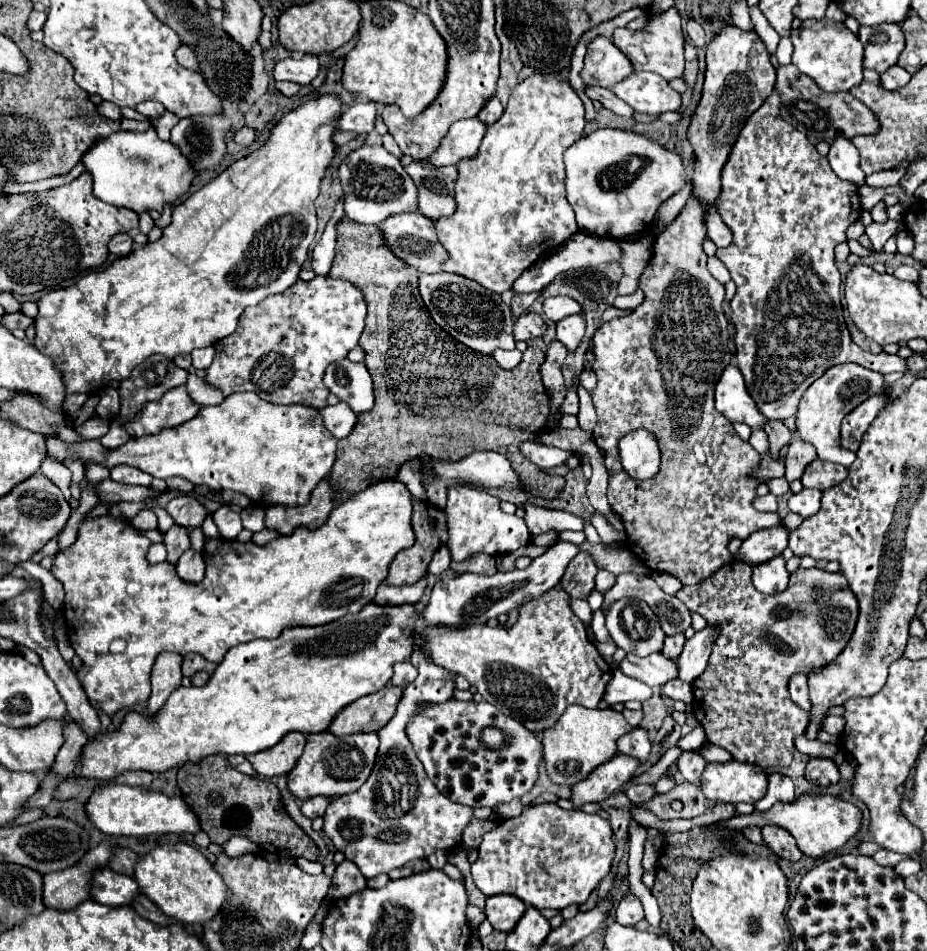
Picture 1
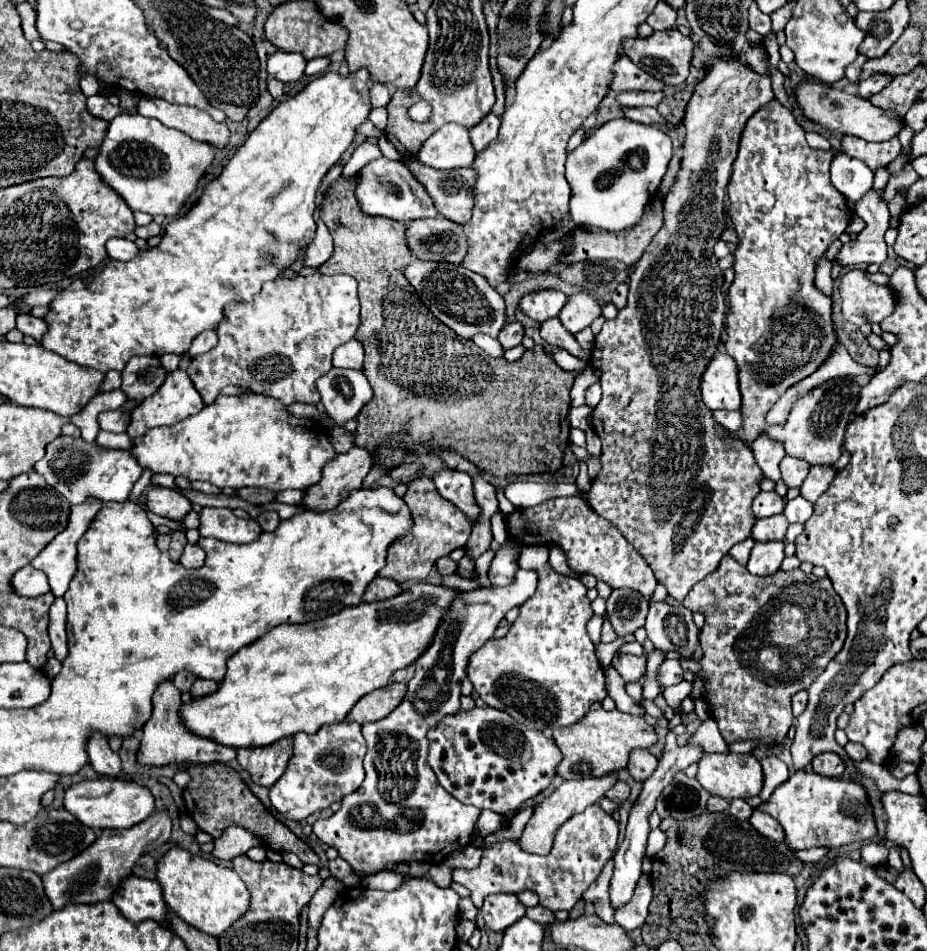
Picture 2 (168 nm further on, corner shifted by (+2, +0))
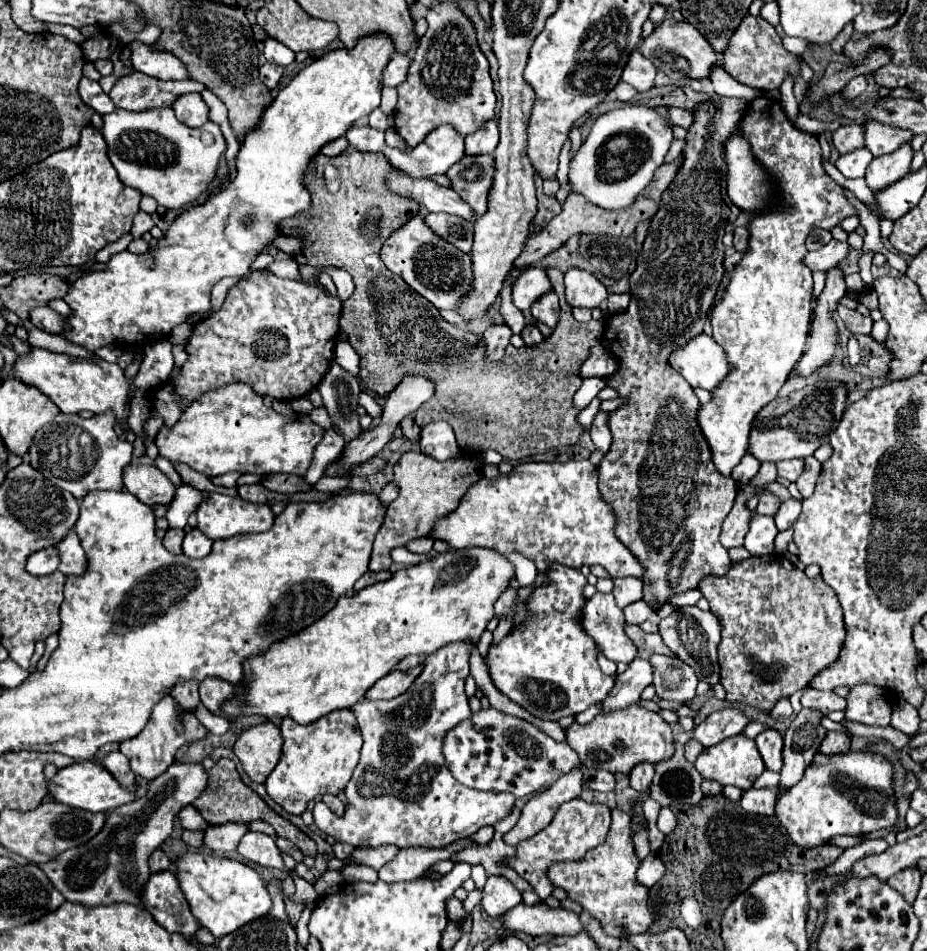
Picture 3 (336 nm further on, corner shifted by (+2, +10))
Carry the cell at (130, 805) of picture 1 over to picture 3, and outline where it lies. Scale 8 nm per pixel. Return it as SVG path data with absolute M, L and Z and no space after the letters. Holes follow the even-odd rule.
M85 760L85 762L75 762L75 764L59 770L57 776L49 782L49 792L53 794L53 798L57 802L67 804L67 806L75 806L75 808L89 810L89 812L109 812L123 804L135 802L137 798L141 798L145 794L145 788L137 786L135 790L127 790L101 764L97 764L93 760Z

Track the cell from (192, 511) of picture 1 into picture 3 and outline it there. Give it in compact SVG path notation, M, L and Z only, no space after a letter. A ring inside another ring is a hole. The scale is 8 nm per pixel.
M129 464L125 468L123 482L125 488L147 506L169 504L177 490L173 482L153 464Z

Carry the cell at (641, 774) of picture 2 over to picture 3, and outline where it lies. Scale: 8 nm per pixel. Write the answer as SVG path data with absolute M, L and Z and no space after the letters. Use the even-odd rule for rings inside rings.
M639 762L633 770L631 770L631 788L635 788L637 792L645 792L651 786L655 774L655 766L649 762Z

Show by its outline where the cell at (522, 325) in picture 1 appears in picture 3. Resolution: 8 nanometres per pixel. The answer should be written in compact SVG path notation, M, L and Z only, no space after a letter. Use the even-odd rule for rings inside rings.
M507 324L489 326L483 334L483 340L487 344L487 358L489 360L503 358L503 350L509 346L511 336L513 336L513 330Z

